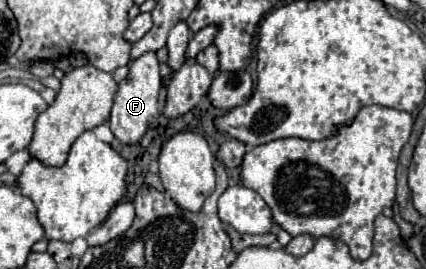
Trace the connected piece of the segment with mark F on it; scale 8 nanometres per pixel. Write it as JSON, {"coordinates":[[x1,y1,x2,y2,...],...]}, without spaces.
{"coordinates":[[146,52,140,58,134,58,130,64,128,76,120,82,118,92,114,96,114,106,110,112,110,128,114,136,124,142,124,144,136,144,148,126,156,120,158,116,158,90,160,90,160,72,158,72,158,60,154,52]]}

